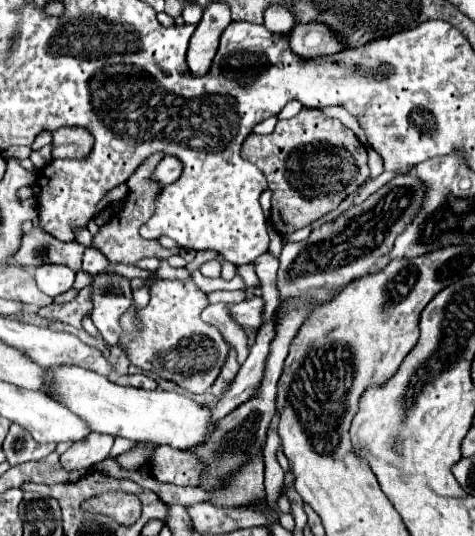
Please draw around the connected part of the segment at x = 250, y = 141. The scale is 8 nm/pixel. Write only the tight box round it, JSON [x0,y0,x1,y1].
[242,108,370,238]

